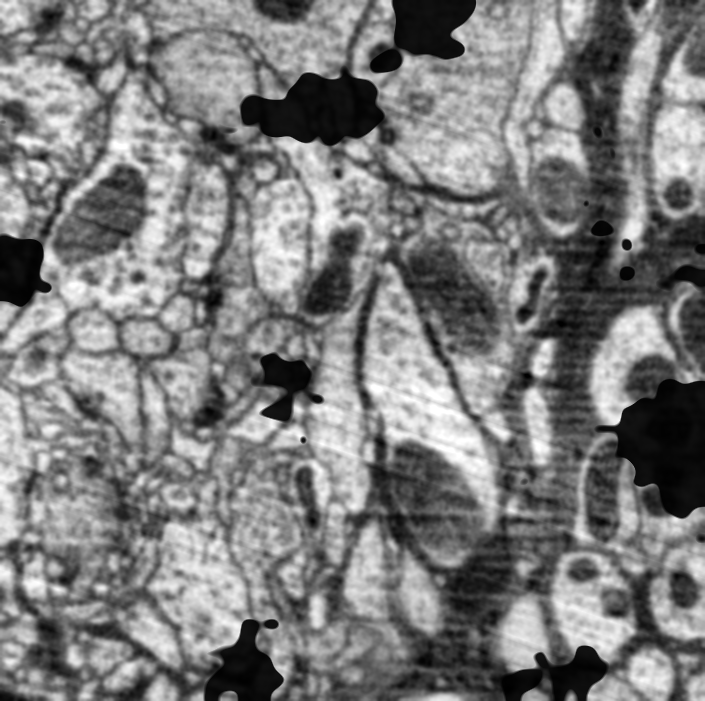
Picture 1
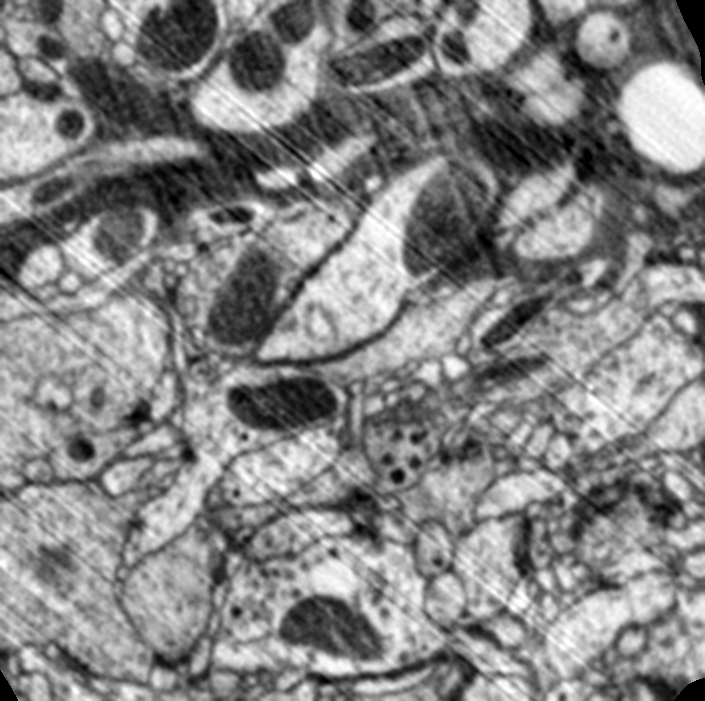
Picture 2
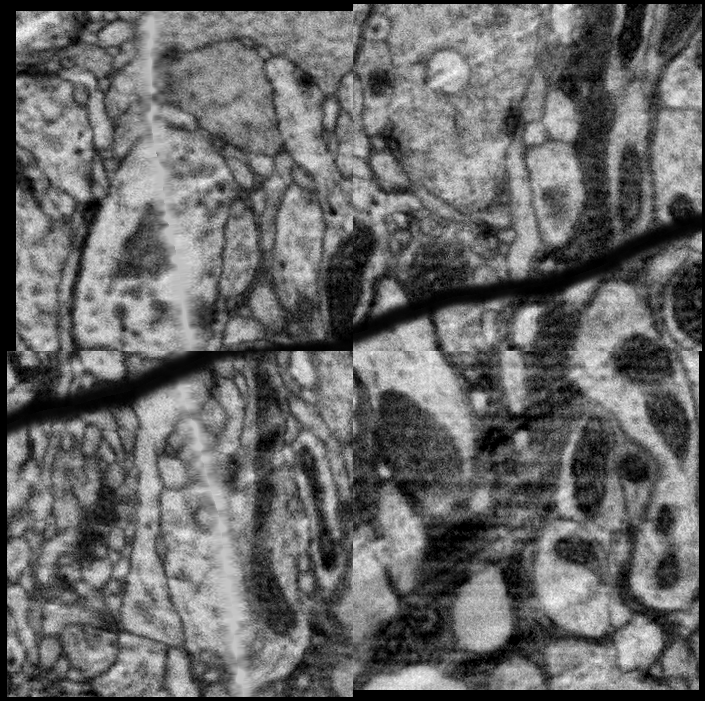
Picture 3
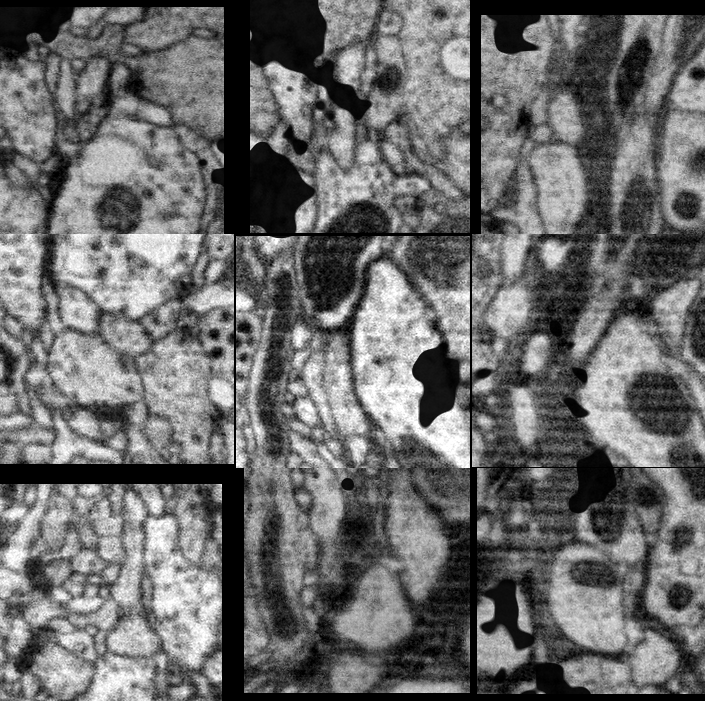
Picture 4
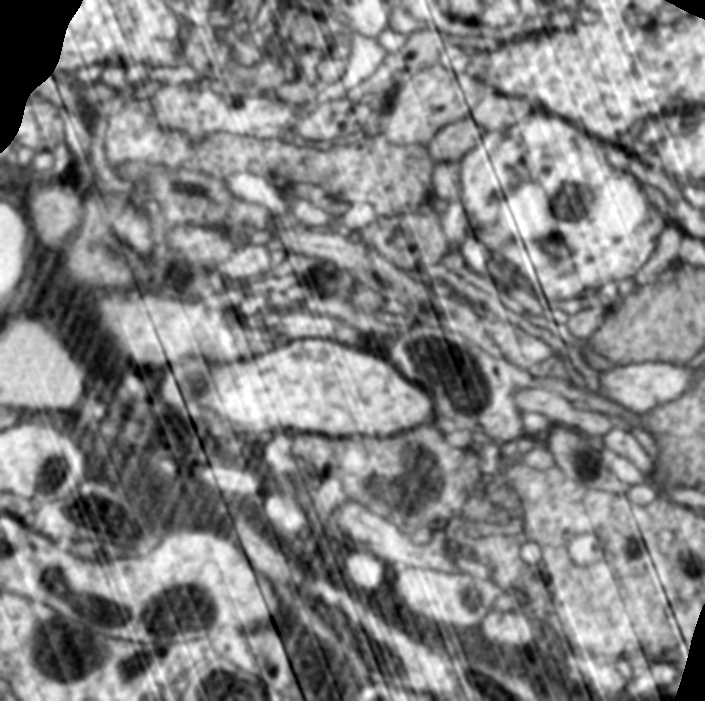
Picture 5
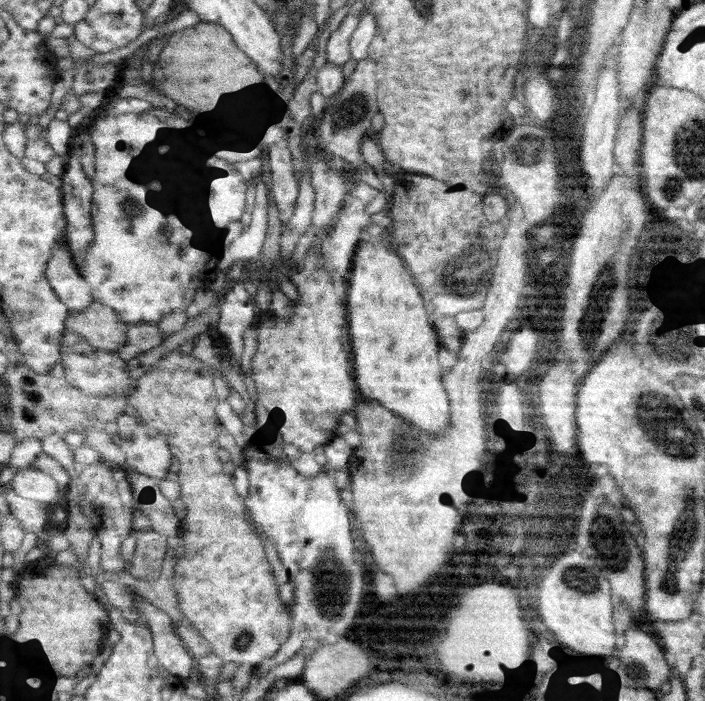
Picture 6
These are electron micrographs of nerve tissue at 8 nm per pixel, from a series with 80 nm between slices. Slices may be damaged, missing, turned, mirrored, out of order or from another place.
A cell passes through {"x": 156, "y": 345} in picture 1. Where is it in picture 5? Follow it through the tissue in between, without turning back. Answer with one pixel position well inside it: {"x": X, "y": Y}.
{"x": 449, "y": 144}

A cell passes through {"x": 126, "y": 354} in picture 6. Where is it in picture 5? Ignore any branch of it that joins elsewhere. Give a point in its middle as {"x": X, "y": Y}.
{"x": 445, "y": 178}

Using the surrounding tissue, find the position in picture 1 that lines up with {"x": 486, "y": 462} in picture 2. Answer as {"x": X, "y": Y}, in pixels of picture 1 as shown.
{"x": 194, "y": 423}

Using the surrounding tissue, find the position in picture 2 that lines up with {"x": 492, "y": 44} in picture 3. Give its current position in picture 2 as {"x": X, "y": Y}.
{"x": 7, "y": 361}

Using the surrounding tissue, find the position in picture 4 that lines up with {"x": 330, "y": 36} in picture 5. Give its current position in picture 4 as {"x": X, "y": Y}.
{"x": 57, "y": 508}

